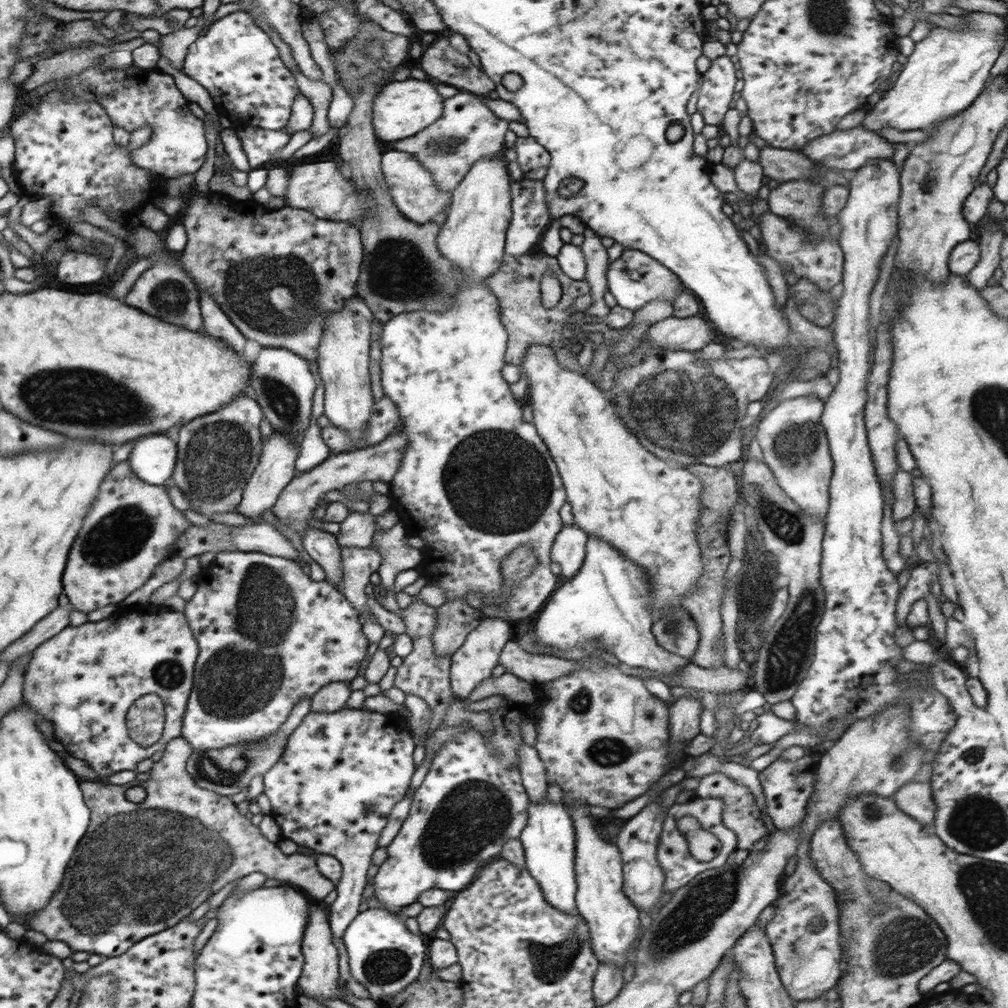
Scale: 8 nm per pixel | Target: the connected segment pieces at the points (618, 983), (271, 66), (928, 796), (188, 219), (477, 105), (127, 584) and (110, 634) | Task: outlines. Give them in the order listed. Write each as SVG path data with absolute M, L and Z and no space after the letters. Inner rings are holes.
M601 964L593 982L593 999L598 1006L608 1004L610 1000L618 997L620 990L624 984L624 972L622 968L612 964Z
M246 11L232 12L214 21L206 34L200 35L189 46L183 72L208 90L219 116L236 114L236 120L232 124L236 131L242 126L277 131L286 128L294 97L300 93L295 76L280 58L278 47L272 43L266 29L261 28Z
M914 782L901 787L893 799L902 812L924 826L931 826L936 820L936 803L932 800L932 796L930 783Z
M199 191L188 199L182 211L182 225L187 233L188 245L180 253L170 251L159 232L142 228L129 232L129 249L138 259L148 260L151 266L162 261L180 266L196 282L199 292L204 290L203 292L213 296L220 308L247 337L256 340L262 347L284 347L291 350L309 361L313 368L316 367L318 346L322 342L326 318L341 312L345 303L357 296L356 283L364 261L359 226L349 222L324 220L306 209L290 206L262 214L258 210L256 218L254 210L250 212L248 208L244 208L244 212L240 214L240 204L230 204L228 216L224 216L224 202L210 202L210 198Z
M464 91L445 99L442 112L444 114L434 124L423 128L417 135L390 143L394 146L387 149L412 153L432 173L440 189L453 190L476 161L504 151L504 134L508 132L510 121L496 116L477 95Z
M128 460L108 471L84 516L80 536L76 535L70 548L62 578L64 592L74 610L87 614L107 604L116 605L132 595L155 574L166 558L168 546L174 546L190 530L190 522L172 506L164 487L143 481Z
M174 610L162 612L162 614L132 612L123 617L115 614L101 621L86 621L76 627L68 625L58 632L56 636L50 637L46 642L43 642L33 650L28 668L24 672L24 699L28 700L34 708L38 708L38 713L41 714L44 721L52 722L52 730L54 731L57 742L64 747L64 750L70 757L86 763L86 766L90 766L90 768L94 770L93 772L96 772L101 778L102 776L110 777L118 772L122 772L122 770L135 770L138 762L151 758L151 756L158 751L164 752L170 740L177 739L181 736L183 717L186 713L186 704L188 704L190 692L192 692L192 688L194 688L194 670L197 664L197 656L200 652L201 650L198 646L197 638L193 635L193 630L188 628L183 614ZM151 692L158 694L163 700L166 711L166 724L162 738L160 738L158 742L152 744L152 746L141 746L130 739L127 728L127 715L130 706L132 706L140 696L150 694Z

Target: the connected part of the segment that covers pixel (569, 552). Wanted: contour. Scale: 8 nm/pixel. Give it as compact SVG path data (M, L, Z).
M562 524L550 550L551 562L558 562L564 578L574 578L586 558L586 544L589 534L576 524Z

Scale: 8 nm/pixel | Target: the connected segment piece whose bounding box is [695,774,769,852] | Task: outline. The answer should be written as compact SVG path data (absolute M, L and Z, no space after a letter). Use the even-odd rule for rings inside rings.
M710 774L704 776L700 782L700 786L695 790L696 795L700 798L718 798L722 801L722 820L726 829L735 832L738 838L736 850L750 850L766 834L769 834L768 828L762 821L760 808L756 805L754 795L744 784L734 782L732 778L728 778L726 774Z

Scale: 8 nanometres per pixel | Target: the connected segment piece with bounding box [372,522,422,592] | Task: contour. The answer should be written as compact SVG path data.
M402 522L396 523L396 525L392 526L392 528L386 531L377 529L377 526L375 528L372 539L374 540L373 543L376 544L376 548L378 548L380 556L383 558L381 560L382 563L378 567L378 573L381 578L381 584L385 587L386 592L391 589L394 590L395 578L399 572L402 572L402 570L410 570L410 568L416 569L422 560L422 552L420 549L413 548L409 545L405 546L405 538L407 537L408 536Z

